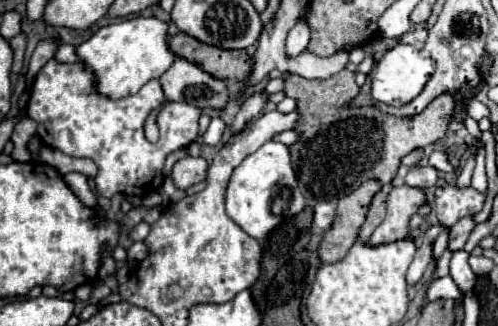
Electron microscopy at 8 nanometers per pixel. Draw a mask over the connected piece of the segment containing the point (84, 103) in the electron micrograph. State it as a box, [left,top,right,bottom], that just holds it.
[26,58,200,196]

